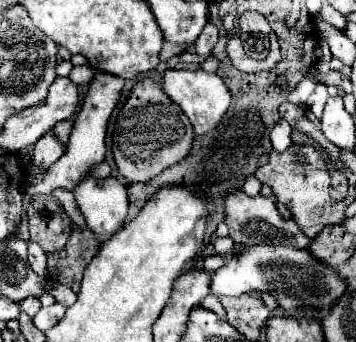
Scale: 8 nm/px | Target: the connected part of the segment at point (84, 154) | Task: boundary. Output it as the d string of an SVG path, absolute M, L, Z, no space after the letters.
M95 73L93 81L89 83L89 87L85 89L83 95L83 103L81 109L73 121L73 131L69 137L69 145L65 149L65 155L47 169L47 173L43 177L33 177L27 175L25 179L25 195L51 195L55 191L55 187L65 187L65 189L73 189L75 183L79 183L79 179L87 177L87 173L91 171L93 165L101 163L105 159L105 133L107 133L107 121L117 105L117 101L121 99L121 91L123 91L125 79L119 79L117 75L111 73Z

